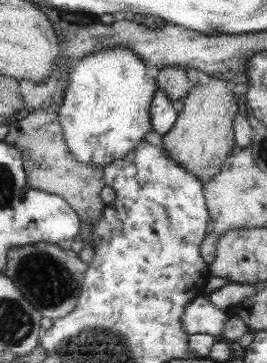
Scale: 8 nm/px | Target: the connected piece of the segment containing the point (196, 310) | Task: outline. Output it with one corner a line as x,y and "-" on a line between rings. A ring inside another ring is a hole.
198,296
186,305
182,315
182,326
188,334
220,336
222,326
226,326
229,311
218,310
204,296

